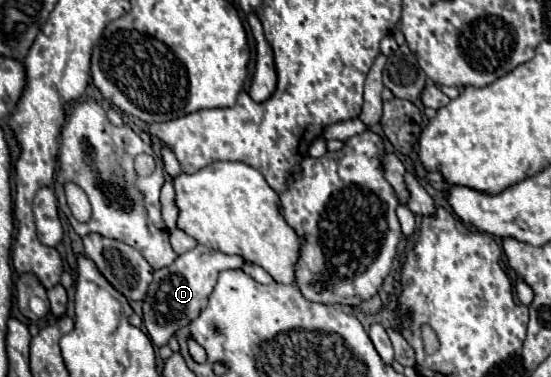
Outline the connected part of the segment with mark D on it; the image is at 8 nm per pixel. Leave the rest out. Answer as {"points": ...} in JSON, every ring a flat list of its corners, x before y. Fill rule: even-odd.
{"points":[[197,245,195,249,179,255,173,265,157,269,155,279,149,285,147,299,143,299,143,325,155,347,167,345,167,341,185,325,189,325,201,309,207,305,207,299,215,287,217,275,225,269,241,269,243,259,237,255,225,255,221,251]]}

